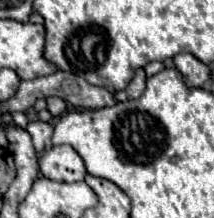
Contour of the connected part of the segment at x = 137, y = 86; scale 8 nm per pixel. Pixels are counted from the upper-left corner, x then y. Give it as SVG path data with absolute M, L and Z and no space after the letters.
M137 70L135 72L135 76L133 76L133 80L127 84L127 88L125 90L119 90L119 92L115 92L115 98L117 100L131 100L131 98L139 98L141 94L143 94L143 90L145 90L145 70Z

